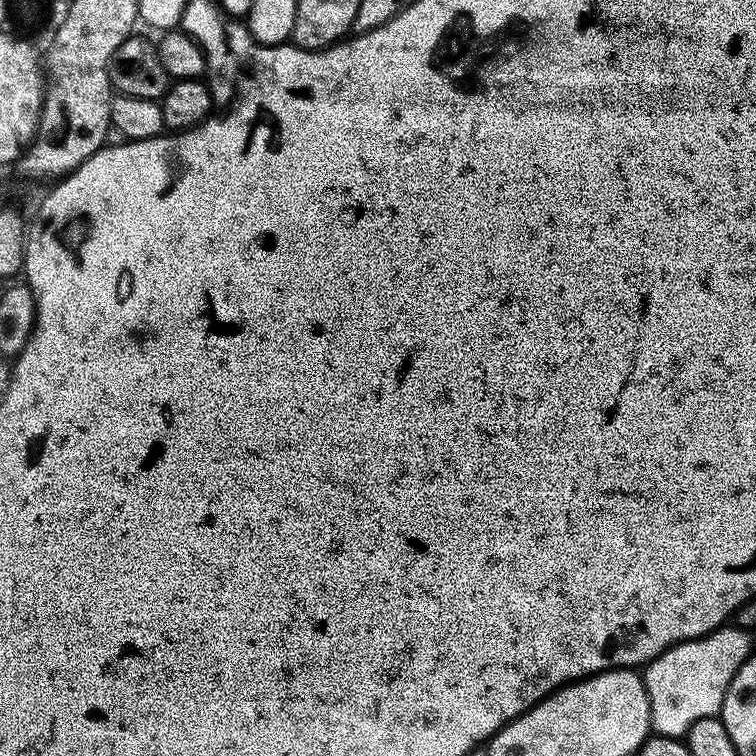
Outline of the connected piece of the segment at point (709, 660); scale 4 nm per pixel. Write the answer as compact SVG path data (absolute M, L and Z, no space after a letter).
M721 626L708 633L707 636L699 636L696 640L675 644L648 661L642 675L650 702L652 732L655 735L684 738L687 737L690 726L694 726L694 722L711 716L719 717L722 702L726 698L726 690L734 674L738 674L738 670L748 661L749 656L753 655L752 640L748 636L751 635L743 628Z

